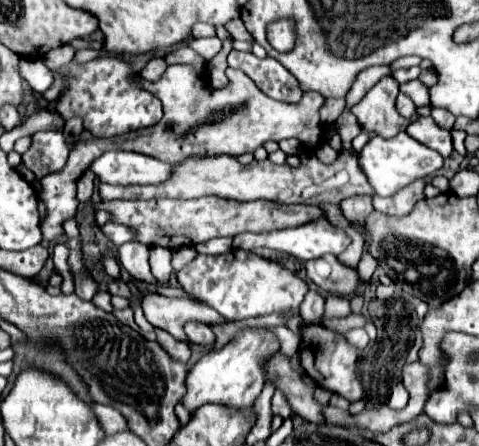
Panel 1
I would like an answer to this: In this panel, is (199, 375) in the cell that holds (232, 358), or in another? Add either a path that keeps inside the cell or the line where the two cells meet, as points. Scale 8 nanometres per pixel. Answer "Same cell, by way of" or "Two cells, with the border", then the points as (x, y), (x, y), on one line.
Same cell, by way of (231, 367)

